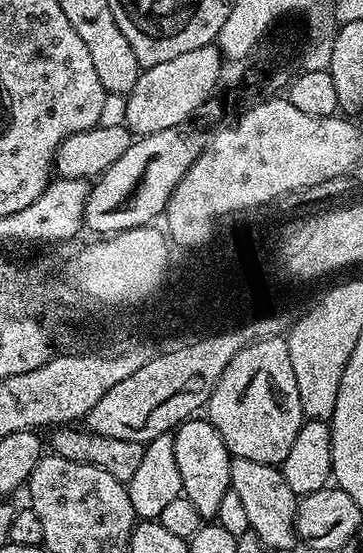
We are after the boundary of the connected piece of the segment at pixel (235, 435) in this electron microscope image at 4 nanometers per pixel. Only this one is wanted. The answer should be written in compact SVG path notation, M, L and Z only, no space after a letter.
M260 338L236 352L214 385L209 410L208 421L220 432L233 457L256 460L269 466L281 464L304 421L300 392L296 388L296 372L292 372L292 356L286 338Z

